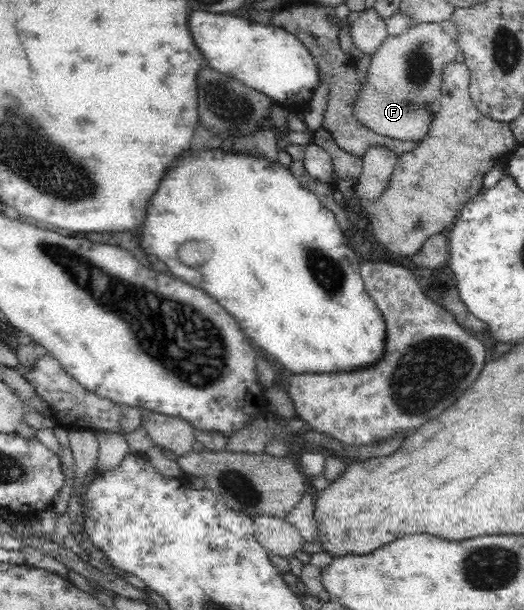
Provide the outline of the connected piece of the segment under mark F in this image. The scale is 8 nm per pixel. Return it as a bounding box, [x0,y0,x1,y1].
[354,20,460,140]

